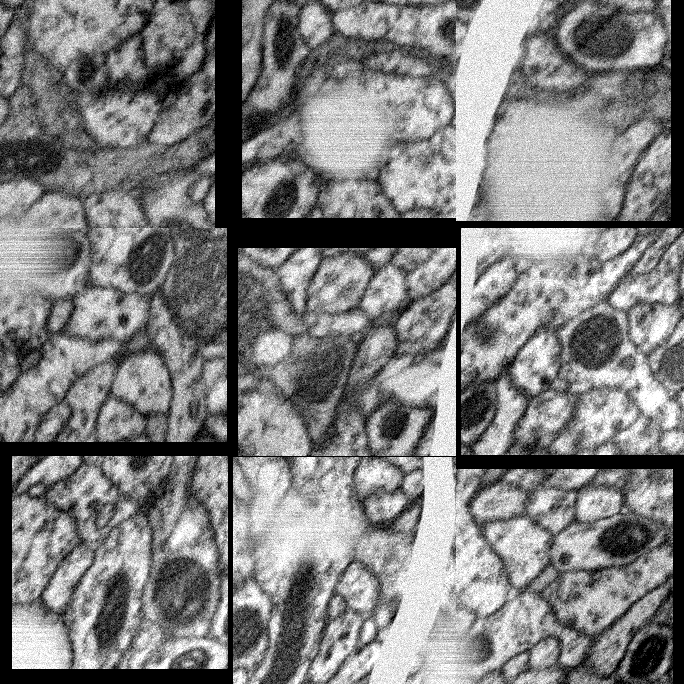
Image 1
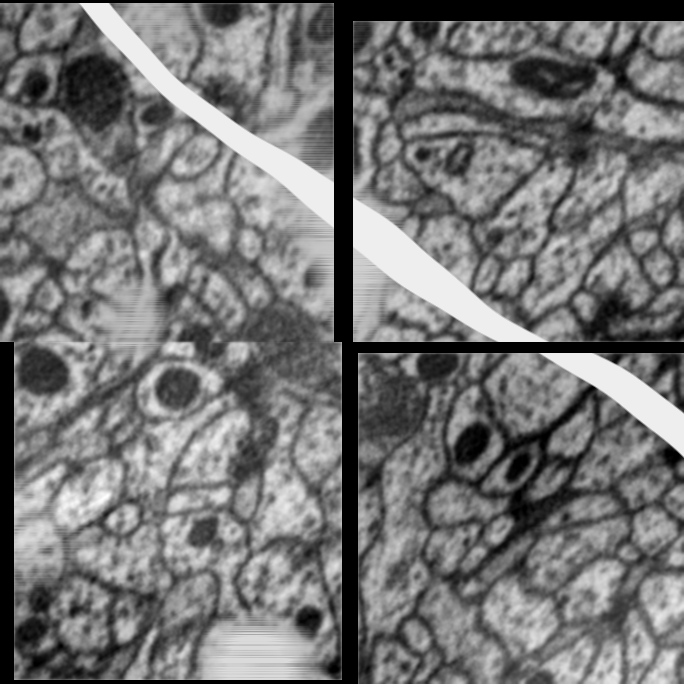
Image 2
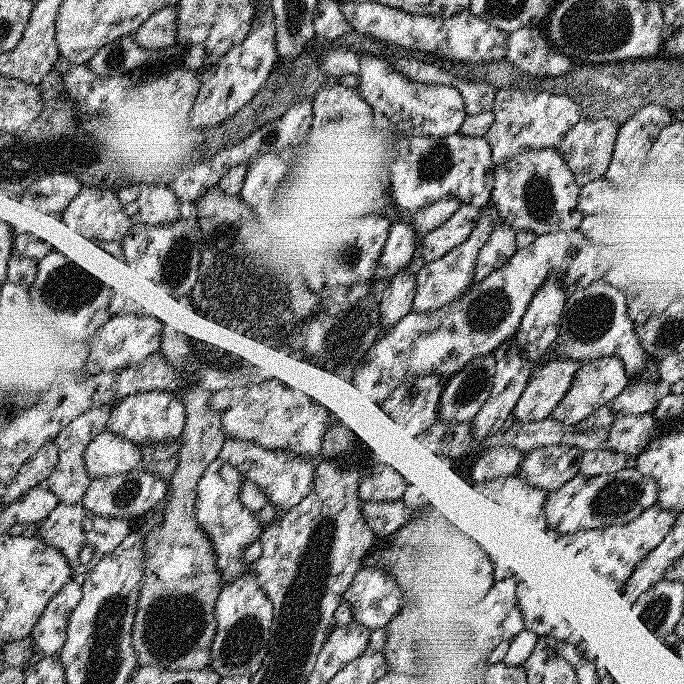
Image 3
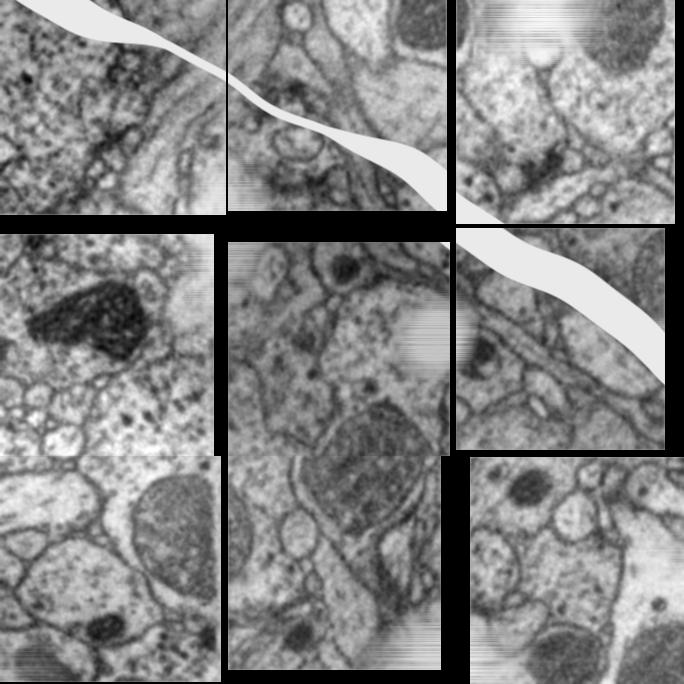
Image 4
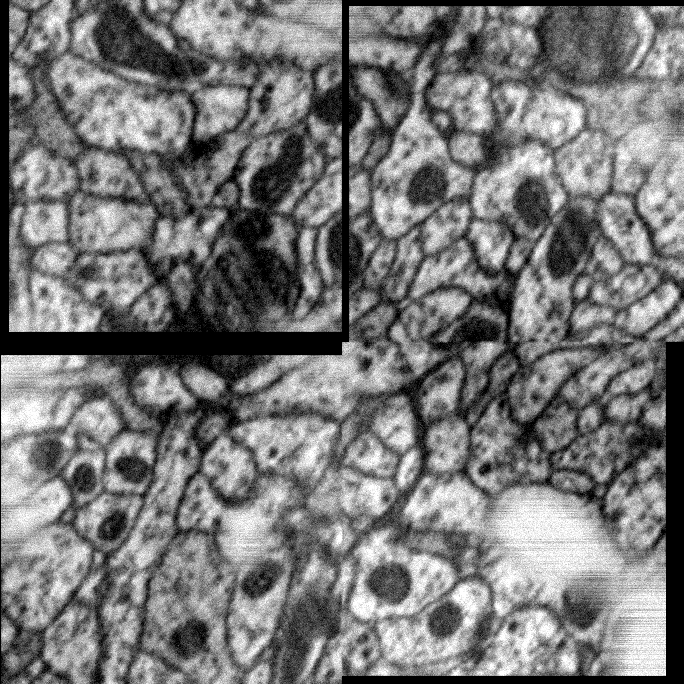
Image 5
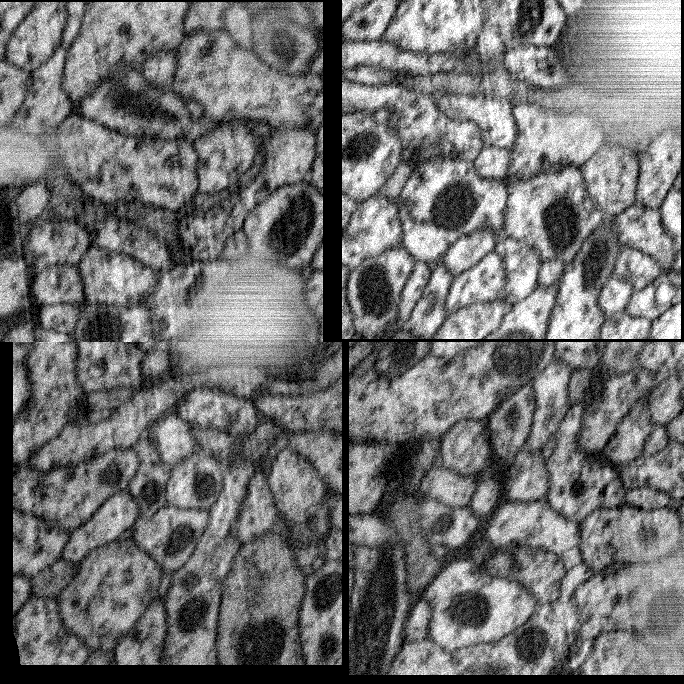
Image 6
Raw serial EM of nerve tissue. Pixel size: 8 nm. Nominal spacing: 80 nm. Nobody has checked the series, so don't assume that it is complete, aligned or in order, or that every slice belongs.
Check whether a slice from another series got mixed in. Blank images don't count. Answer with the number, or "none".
4

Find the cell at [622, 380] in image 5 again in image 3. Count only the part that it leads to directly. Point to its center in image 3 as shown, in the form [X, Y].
[677, 367]

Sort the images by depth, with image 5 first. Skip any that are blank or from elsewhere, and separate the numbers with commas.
5, 6, 3, 1, 2

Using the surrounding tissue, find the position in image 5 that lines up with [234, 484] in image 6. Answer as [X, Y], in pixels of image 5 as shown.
[170, 473]

